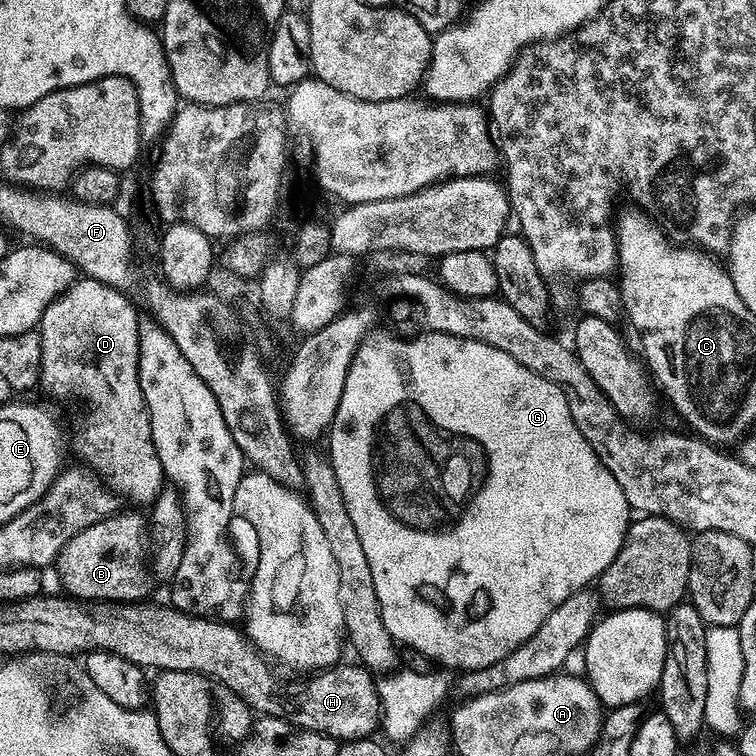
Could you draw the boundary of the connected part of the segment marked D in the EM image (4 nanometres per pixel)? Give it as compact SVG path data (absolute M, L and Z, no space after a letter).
M80 278L46 309L38 325L42 342L40 384L46 391L69 400L74 411L84 412L84 421L72 436L72 448L80 459L77 461L95 472L117 497L125 496L132 504L150 506L165 491L166 477L154 450L146 398L138 382L140 316L124 294L121 289L111 288L108 284Z

